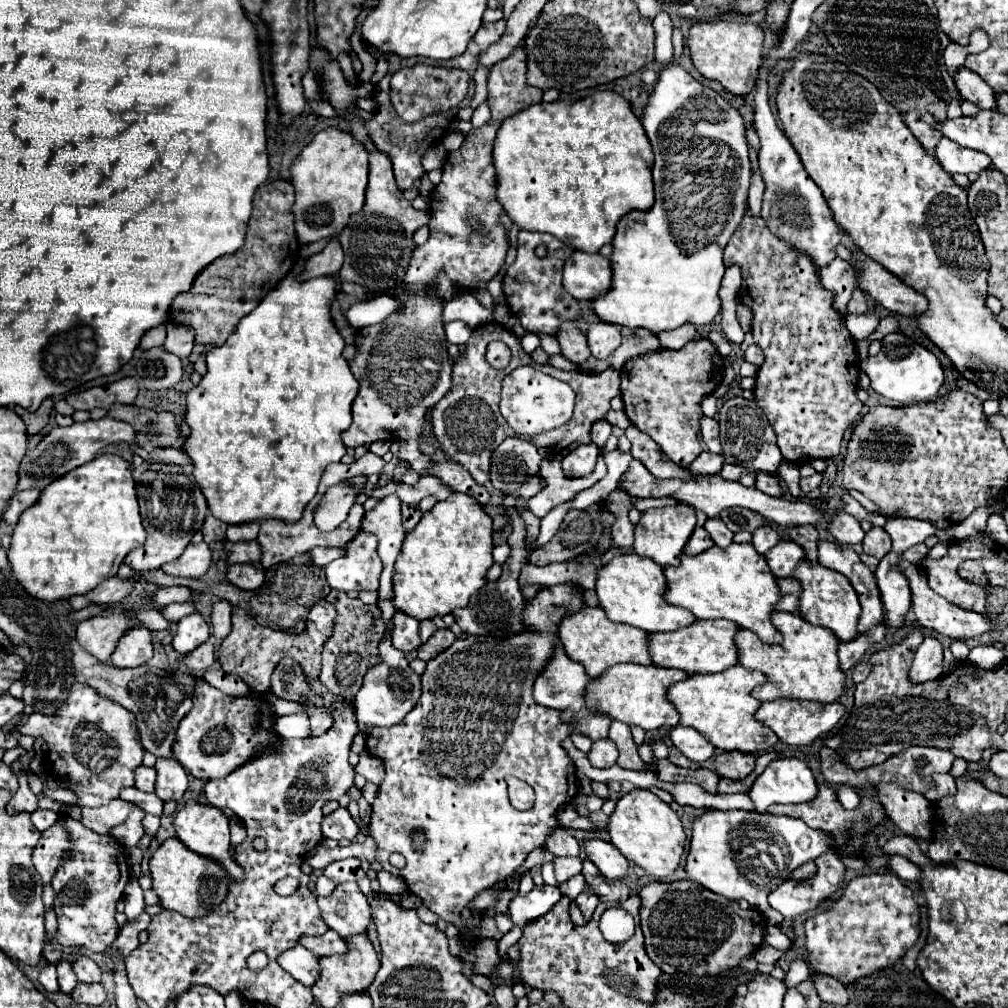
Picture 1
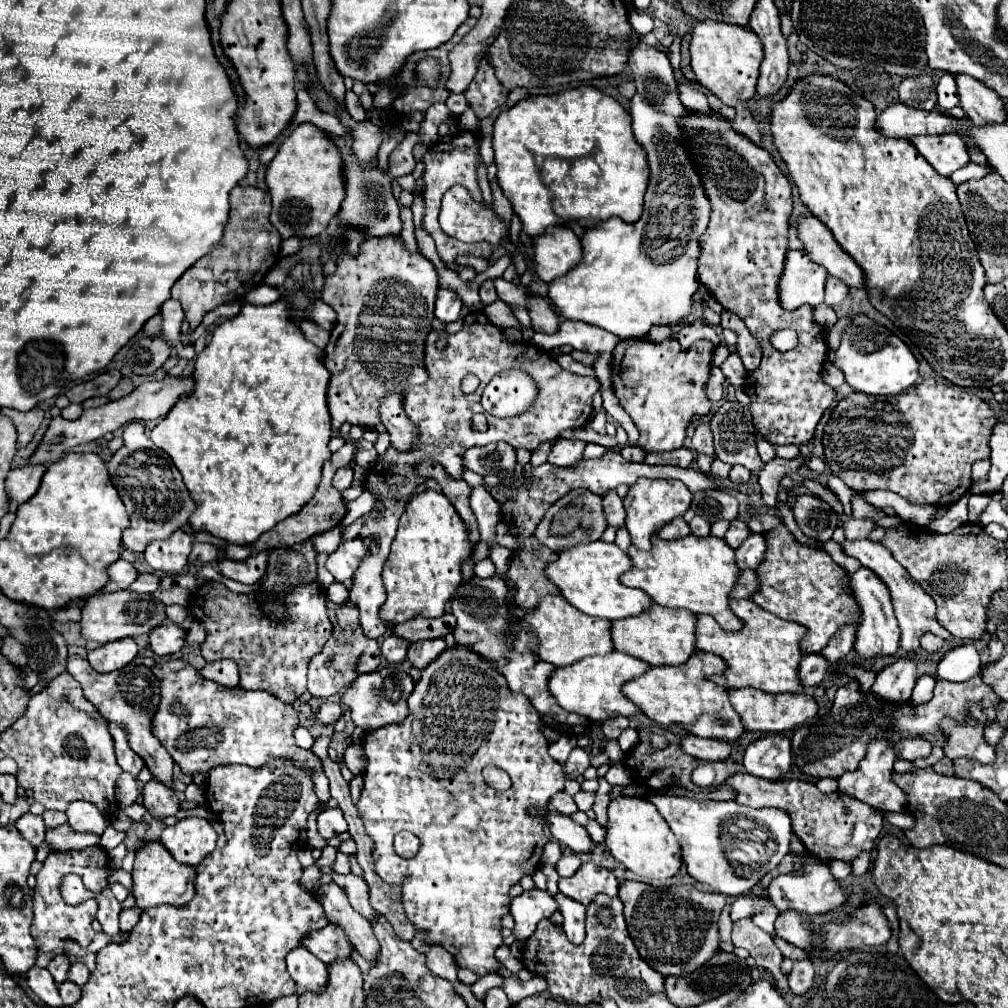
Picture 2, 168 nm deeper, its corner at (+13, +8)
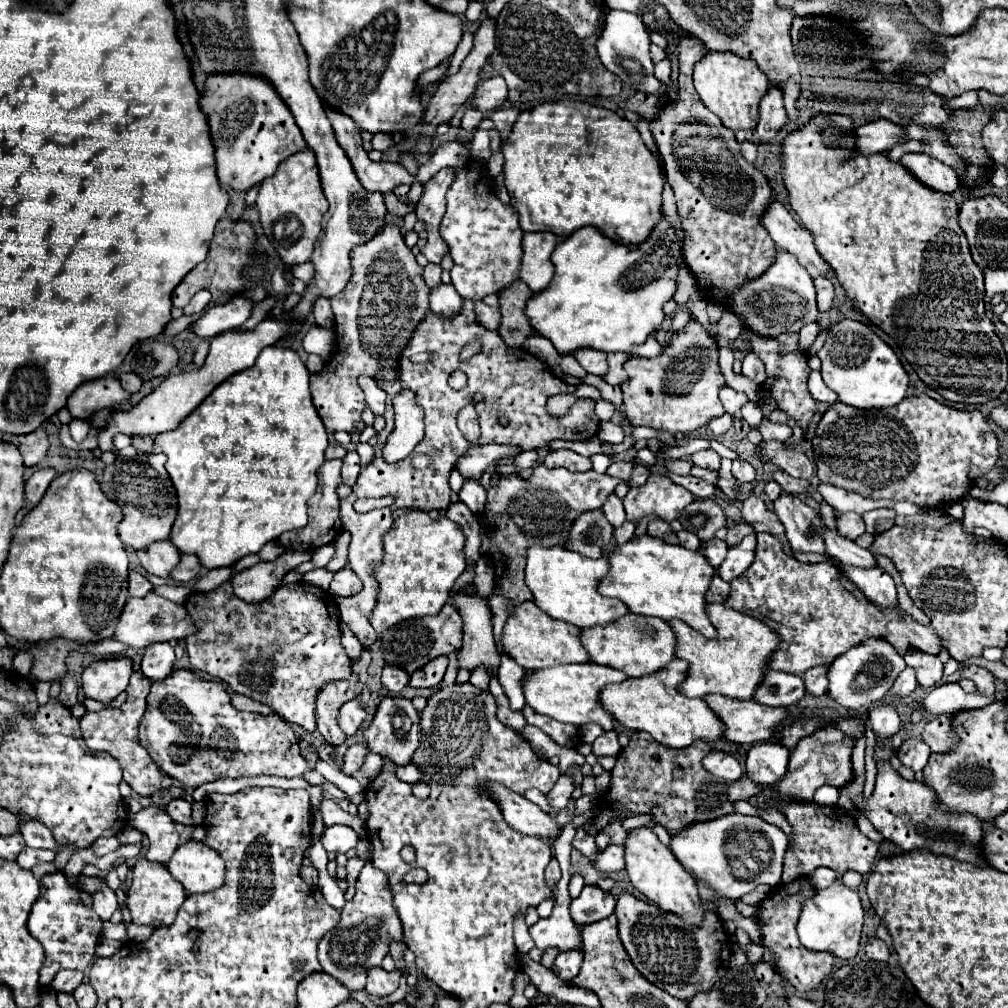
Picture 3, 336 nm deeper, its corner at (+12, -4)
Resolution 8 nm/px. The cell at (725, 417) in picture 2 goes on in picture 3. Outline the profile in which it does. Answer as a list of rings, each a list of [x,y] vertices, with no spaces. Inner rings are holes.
[[[743,458],[733,460],[733,470],[731,470],[731,474],[733,474],[735,480],[739,480],[739,482],[753,482],[753,480],[755,480],[755,470],[753,470],[753,466],[751,466],[747,460],[743,460]]]

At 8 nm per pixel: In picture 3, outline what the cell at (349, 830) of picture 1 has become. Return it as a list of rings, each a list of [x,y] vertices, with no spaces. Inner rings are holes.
[[[333,824],[329,828],[325,828],[325,834],[321,836],[321,842],[323,842],[323,848],[327,852],[347,852],[351,848],[355,848],[357,844],[357,834],[351,826],[345,826],[345,824]]]

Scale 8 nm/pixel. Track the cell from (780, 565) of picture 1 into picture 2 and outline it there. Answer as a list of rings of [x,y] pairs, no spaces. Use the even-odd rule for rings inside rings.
[[[750,534],[736,550],[738,566],[756,570],[766,556],[766,536],[764,534]]]

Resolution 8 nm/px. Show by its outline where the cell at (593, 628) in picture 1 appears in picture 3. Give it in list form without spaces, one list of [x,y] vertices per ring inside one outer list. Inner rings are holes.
[[[521,602],[517,606],[517,612],[511,618],[507,618],[507,624],[503,626],[501,646],[503,654],[511,656],[523,670],[539,670],[559,664],[589,662],[589,656],[577,636],[577,626],[565,624],[563,620],[551,620],[551,616],[541,612],[533,602]]]

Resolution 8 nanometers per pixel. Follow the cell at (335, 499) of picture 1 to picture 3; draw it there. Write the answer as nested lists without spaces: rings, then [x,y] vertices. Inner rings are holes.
[[[349,450],[343,458],[343,482],[353,486],[357,476],[359,476],[359,468],[361,468],[361,460],[359,454],[355,450]]]

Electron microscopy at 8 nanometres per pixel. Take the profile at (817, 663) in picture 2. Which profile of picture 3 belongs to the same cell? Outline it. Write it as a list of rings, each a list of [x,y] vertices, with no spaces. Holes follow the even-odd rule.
[[[769,670],[765,674],[765,680],[757,686],[757,692],[751,696],[753,702],[765,704],[765,706],[793,706],[805,696],[805,686],[801,676],[785,674]]]

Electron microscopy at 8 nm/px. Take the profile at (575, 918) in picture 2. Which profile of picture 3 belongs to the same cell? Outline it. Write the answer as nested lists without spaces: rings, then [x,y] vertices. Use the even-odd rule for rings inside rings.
[[[571,950],[571,952],[561,952],[553,964],[553,972],[565,982],[565,984],[571,984],[571,980],[579,974],[579,968],[581,968],[581,962],[583,962],[583,952],[579,950]]]

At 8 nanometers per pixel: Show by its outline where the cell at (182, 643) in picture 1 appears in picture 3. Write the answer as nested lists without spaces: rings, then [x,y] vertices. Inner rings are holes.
[[[157,642],[145,648],[145,656],[141,660],[141,670],[145,678],[151,682],[165,680],[175,666],[175,652],[169,642]]]

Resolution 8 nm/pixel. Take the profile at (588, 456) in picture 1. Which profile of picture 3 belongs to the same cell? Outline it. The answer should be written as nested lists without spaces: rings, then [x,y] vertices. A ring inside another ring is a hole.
[[[555,450],[547,452],[543,464],[547,468],[567,468],[569,472],[587,472],[591,470],[591,460],[585,456],[579,456],[571,450]]]

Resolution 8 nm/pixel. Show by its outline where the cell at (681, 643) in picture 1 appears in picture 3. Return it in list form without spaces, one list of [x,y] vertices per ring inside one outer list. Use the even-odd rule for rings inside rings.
[[[627,614],[627,616],[621,616],[621,620],[613,620],[613,624],[603,624],[601,628],[581,628],[579,638],[591,662],[621,670],[631,678],[655,674],[675,658],[673,630],[661,618]]]

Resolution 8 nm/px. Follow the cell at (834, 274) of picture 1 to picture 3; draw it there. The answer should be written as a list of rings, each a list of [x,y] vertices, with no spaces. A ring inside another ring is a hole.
[[[777,252],[777,260],[761,276],[747,280],[733,292],[727,310],[733,312],[745,328],[759,332],[759,336],[779,336],[799,332],[805,324],[817,320],[815,286],[809,272],[789,252]]]

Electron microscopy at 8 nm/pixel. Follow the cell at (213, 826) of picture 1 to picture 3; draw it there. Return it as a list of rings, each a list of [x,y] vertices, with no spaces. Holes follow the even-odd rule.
[[[203,842],[181,844],[167,864],[171,876],[183,884],[187,894],[205,894],[225,882],[225,862]]]

